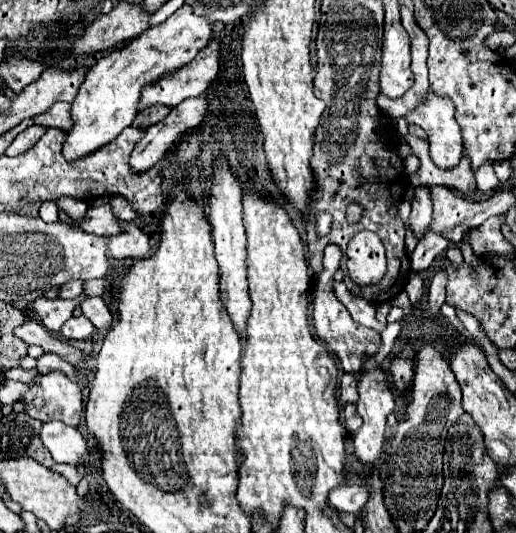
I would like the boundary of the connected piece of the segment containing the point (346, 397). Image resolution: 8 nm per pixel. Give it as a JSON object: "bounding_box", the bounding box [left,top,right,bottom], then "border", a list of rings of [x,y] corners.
{"bounding_box":[339,373,359,405],"border":[[[343,373],[339,379],[339,399],[343,405],[347,403],[355,403],[359,399],[359,391],[357,391],[357,377]]]}

